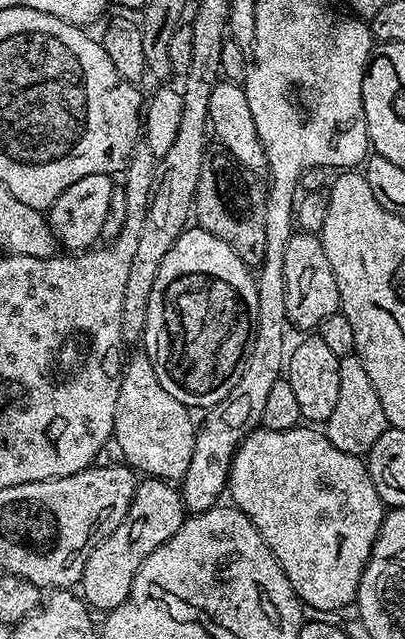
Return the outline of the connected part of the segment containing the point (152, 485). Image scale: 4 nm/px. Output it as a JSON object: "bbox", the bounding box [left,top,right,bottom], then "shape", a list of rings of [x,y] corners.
{"bbox":[78,477,185,612],"shape":[[[145,477],[137,485],[136,495],[132,498],[128,515],[124,517],[122,524],[118,524],[118,528],[114,528],[114,532],[110,532],[110,536],[106,536],[106,540],[102,540],[102,544],[98,544],[94,552],[90,552],[90,560],[86,560],[84,575],[78,583],[79,589],[84,589],[82,597],[85,603],[93,611],[101,612],[113,610],[123,604],[128,598],[142,560],[146,560],[146,556],[150,556],[154,548],[166,544],[166,540],[170,540],[174,532],[178,532],[185,517],[184,498],[179,489],[171,481]]]}

